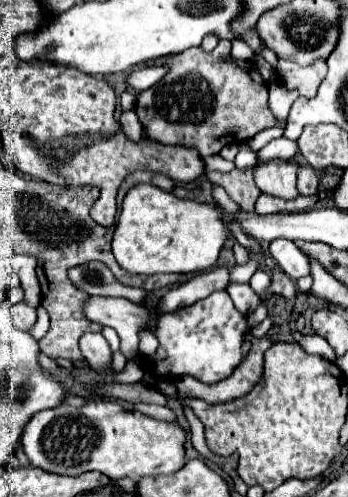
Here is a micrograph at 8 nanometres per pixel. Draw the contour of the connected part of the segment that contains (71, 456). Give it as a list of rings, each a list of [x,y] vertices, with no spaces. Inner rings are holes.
[[[95,399],[81,407],[59,405],[39,411],[23,427],[21,445],[31,465],[57,475],[101,471],[111,479],[169,475],[183,467],[185,431],[173,421],[159,421],[139,411],[125,411],[119,403]]]

